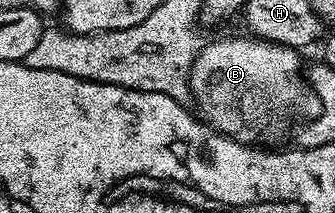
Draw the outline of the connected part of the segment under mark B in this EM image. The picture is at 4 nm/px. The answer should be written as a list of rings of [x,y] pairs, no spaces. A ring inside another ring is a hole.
[[[229,37],[226,41],[206,44],[194,59],[189,72],[189,91],[192,100],[197,100],[196,112],[200,120],[208,128],[246,145],[273,147],[288,131],[289,108],[301,97],[301,65],[297,62],[299,53],[285,45],[245,37]]]

